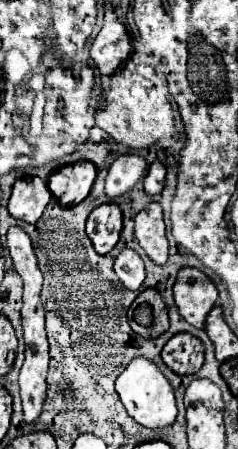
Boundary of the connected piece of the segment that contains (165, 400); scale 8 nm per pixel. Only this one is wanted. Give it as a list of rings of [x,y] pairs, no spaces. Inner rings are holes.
[[[144,357],[132,359],[130,365],[120,373],[120,377],[116,379],[116,393],[120,395],[120,401],[126,407],[128,415],[136,423],[140,423],[148,429],[164,429],[176,421],[174,391],[172,391],[168,379],[158,371],[158,367]]]

